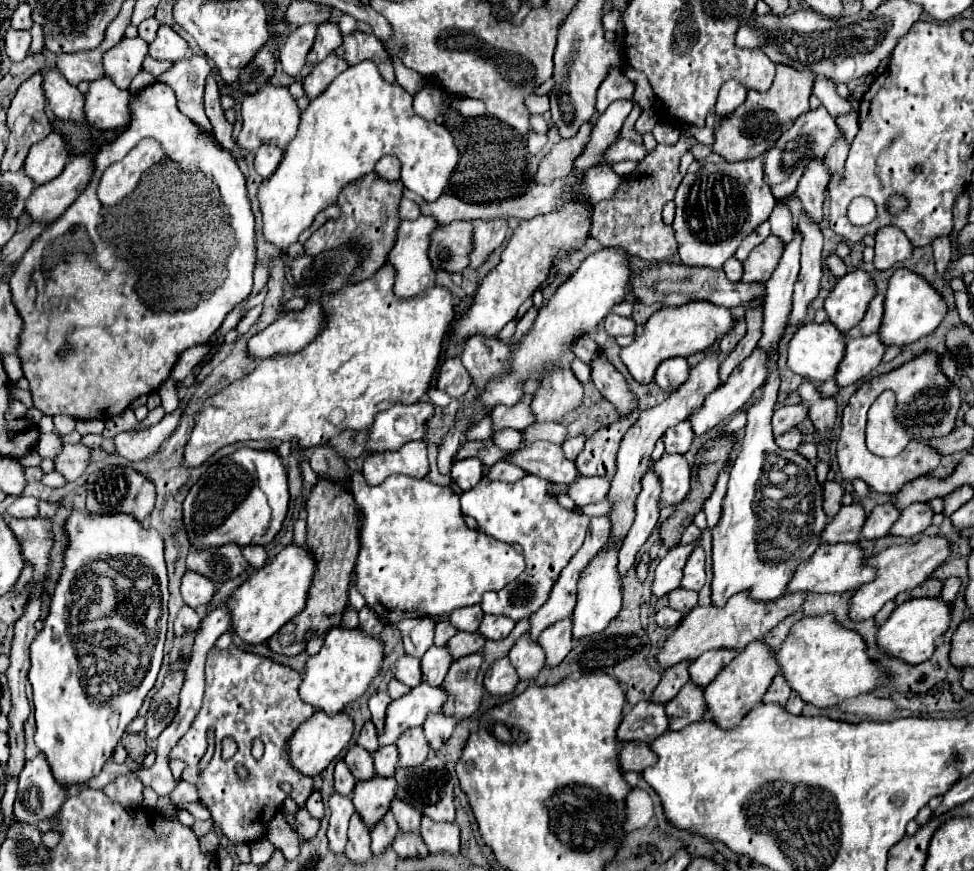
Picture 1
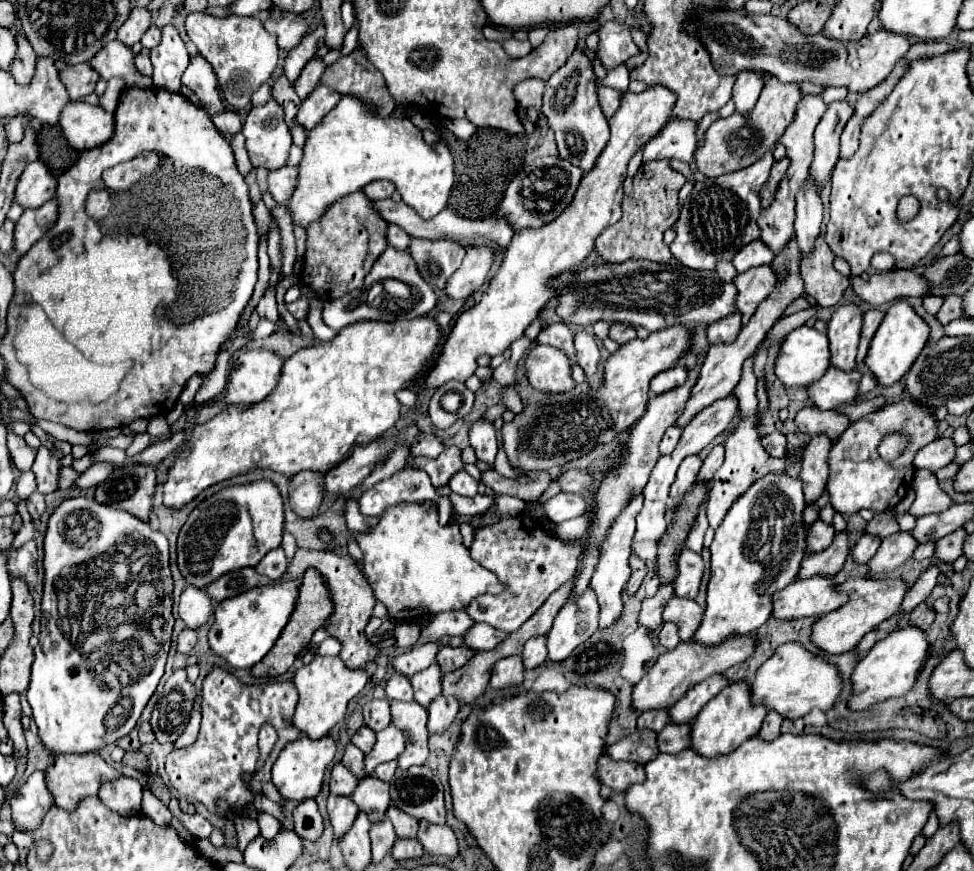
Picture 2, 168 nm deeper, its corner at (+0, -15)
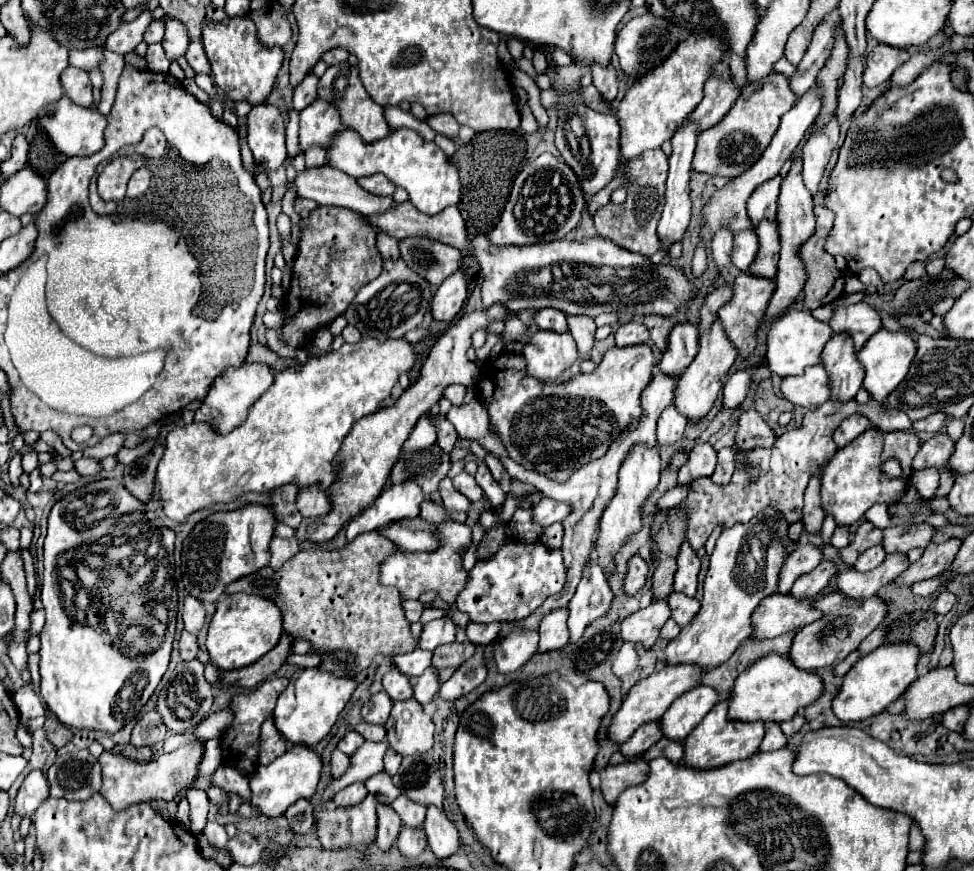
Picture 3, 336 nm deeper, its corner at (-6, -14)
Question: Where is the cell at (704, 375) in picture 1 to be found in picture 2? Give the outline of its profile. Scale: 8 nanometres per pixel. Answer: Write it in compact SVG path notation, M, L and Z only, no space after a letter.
M792 239L792 241L786 245L786 249L776 255L776 259L772 261L772 267L776 269L776 273L780 273L782 269L788 269L788 271L790 271L788 279L786 279L784 283L778 283L776 289L774 289L774 293L772 293L768 299L762 301L762 305L760 305L760 307L756 309L756 313L752 315L750 323L742 327L742 331L738 333L738 339L736 339L732 345L728 345L728 343L710 345L710 349L708 349L708 353L706 353L706 359L704 359L704 363L702 363L702 367L700 367L700 375L698 375L698 379L696 379L692 391L690 391L688 401L686 401L686 407L684 407L682 415L680 415L680 419L676 419L676 423L674 423L676 427L680 427L680 429L686 427L686 423L690 423L690 419L694 419L694 415L700 413L704 407L708 407L710 403L714 403L714 401L718 401L718 399L724 399L726 395L730 395L730 393L734 391L734 387L736 387L738 381L740 381L740 369L742 369L744 359L756 353L756 347L758 347L760 341L766 337L766 333L772 329L772 325L778 321L778 317L784 313L784 309L788 307L788 303L790 303L792 299L796 299L796 297L802 295L804 283L802 283L802 279L798 277L800 249L798 249L798 245L796 245L796 239Z

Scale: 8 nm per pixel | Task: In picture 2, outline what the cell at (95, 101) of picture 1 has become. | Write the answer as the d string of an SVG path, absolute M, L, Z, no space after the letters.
M86 101L68 103L60 117L60 127L74 149L100 147L114 135L114 115L100 105Z

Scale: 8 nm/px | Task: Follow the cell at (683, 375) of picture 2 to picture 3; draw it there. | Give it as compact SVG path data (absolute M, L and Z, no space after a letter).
M690 322L676 324L668 334L668 348L658 368L666 374L682 374L698 352L698 328Z

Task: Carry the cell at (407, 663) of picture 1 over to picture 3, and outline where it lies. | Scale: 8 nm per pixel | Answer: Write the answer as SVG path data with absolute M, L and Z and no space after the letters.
M390 670L388 674L384 674L382 678L382 686L386 690L386 694L392 700L410 700L412 698L412 686L410 680L400 672L400 670Z

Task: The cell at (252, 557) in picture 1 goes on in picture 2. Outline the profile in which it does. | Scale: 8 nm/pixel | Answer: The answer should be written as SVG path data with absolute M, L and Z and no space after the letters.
M282 547L272 549L266 557L262 557L262 561L260 561L254 569L256 569L260 575L266 575L266 577L272 579L272 581L280 579L280 577L286 573L286 569L288 569L286 557L284 557L284 549L282 549Z

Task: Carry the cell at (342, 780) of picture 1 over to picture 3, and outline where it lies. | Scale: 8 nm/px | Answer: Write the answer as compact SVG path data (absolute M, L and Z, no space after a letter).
M336 748L336 750L330 754L330 766L332 766L332 776L338 778L338 776L342 776L344 770L350 766L350 758L348 758L342 750Z

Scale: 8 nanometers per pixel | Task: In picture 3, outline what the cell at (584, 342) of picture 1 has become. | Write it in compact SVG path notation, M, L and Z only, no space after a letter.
M544 308L538 310L534 314L534 322L538 328L542 330L552 330L552 332L566 332L568 324L566 324L566 314L560 310L552 310L552 308Z

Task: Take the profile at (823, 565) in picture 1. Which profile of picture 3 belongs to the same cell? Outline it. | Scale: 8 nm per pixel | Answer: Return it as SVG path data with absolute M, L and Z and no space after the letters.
M772 594L752 612L752 626L756 626L752 638L768 640L786 632L796 632L816 618L820 618L820 612L812 606L812 600L796 600L790 594Z

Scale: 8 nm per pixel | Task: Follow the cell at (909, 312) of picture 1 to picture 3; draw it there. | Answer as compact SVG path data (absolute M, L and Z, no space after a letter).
M882 328L876 336L872 336L864 344L864 350L858 352L858 362L864 366L866 372L864 390L870 394L872 400L884 402L884 398L888 398L888 394L906 378L914 354L916 354L916 344L908 332L890 332Z

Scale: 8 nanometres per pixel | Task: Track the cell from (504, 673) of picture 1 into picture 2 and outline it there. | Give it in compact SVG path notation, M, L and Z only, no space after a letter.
M520 655L500 659L492 669L490 687L492 689L510 689L524 681L524 665Z

